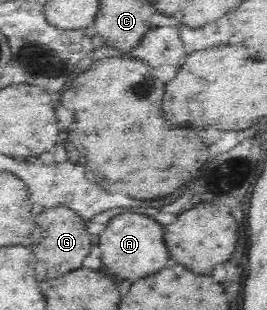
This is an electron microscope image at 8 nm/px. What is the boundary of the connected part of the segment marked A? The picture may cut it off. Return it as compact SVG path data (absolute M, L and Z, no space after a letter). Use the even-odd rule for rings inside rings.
M124 212L109 221L105 232L99 236L101 254L103 254L103 266L109 272L119 272L123 266L131 268L129 276L125 280L139 280L143 276L155 274L161 268L165 268L165 262L169 260L169 252L163 242L163 226L147 215L135 214L135 212Z

